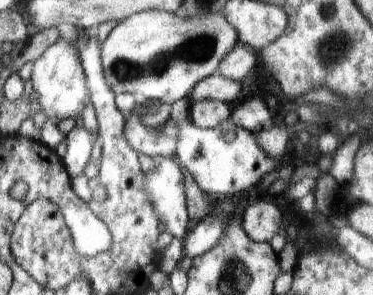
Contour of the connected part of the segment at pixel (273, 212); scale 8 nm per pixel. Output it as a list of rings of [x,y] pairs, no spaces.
[[[264,198],[253,200],[241,217],[241,226],[245,232],[258,243],[269,243],[277,230],[281,214]]]

